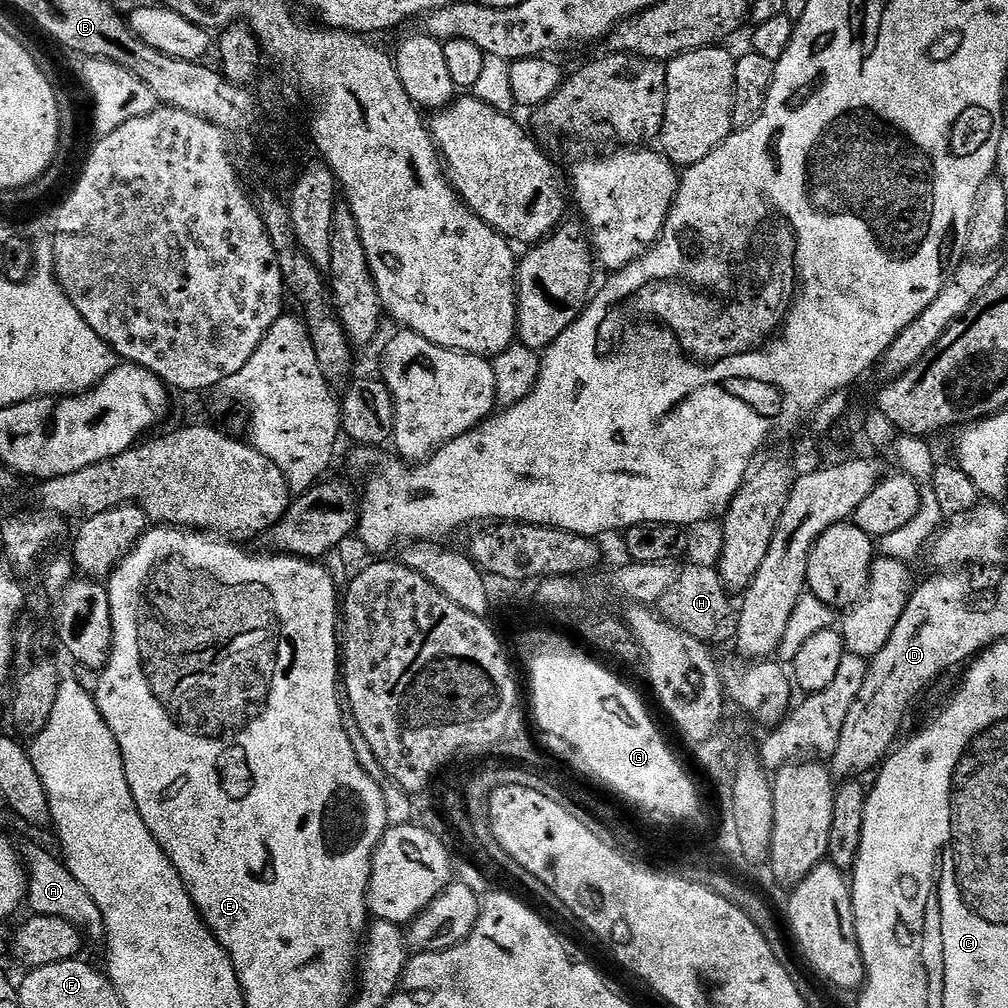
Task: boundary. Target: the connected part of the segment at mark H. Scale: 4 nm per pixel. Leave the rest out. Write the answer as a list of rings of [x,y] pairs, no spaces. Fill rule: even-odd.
[[[691,563],[685,567],[679,569],[675,582],[660,599],[658,608],[664,619],[709,646],[724,644],[727,640],[728,643],[735,641],[738,612],[720,573],[715,567],[707,568]]]

